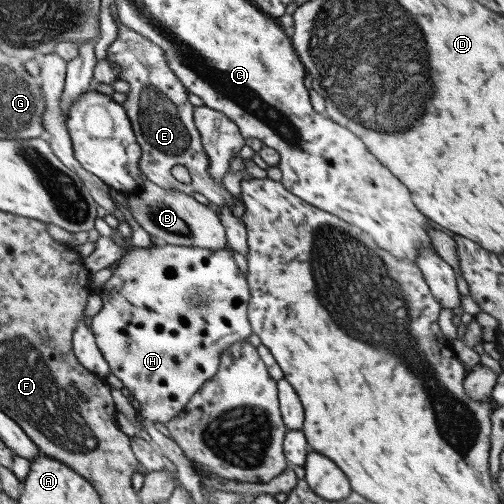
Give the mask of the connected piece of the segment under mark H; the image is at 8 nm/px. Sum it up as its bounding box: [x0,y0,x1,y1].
[90,243,252,425]

